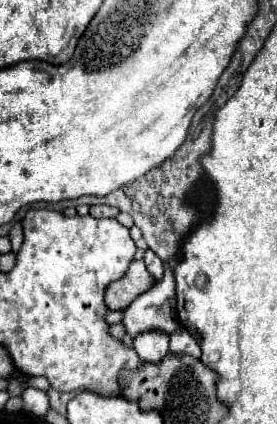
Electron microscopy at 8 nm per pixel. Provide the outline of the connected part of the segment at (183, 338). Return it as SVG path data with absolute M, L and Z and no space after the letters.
M184 326L170 336L170 354L188 354L192 358L200 358L200 346Z

